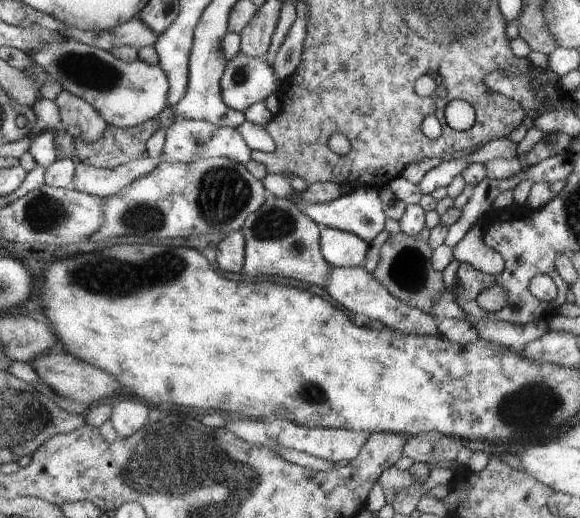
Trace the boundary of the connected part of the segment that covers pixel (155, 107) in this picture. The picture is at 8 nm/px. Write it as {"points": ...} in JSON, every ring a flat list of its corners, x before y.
{"points":[[71,39,42,45,29,57,32,63,44,67,49,81,58,82,62,90,92,105,112,127,124,129,140,125,154,118,166,106,168,77,159,64,148,65,137,59,122,61,110,52]]}

